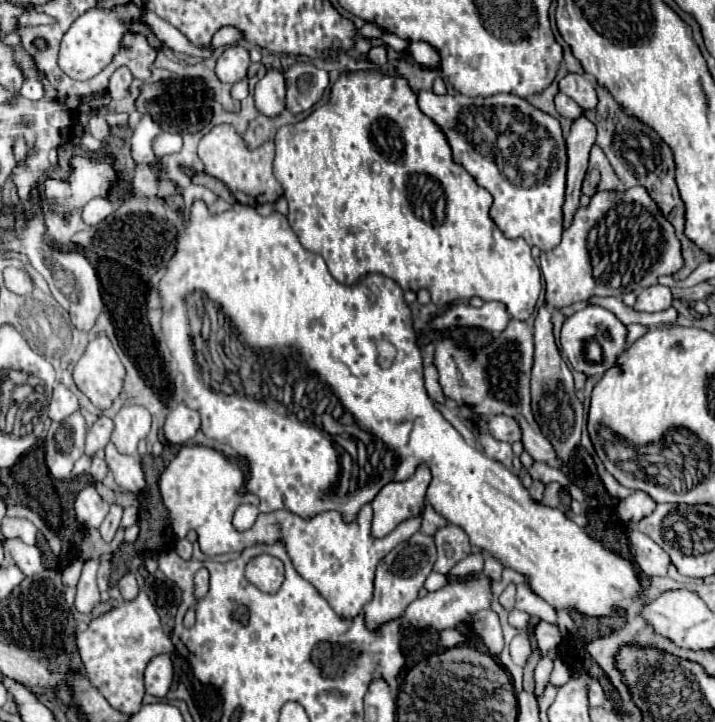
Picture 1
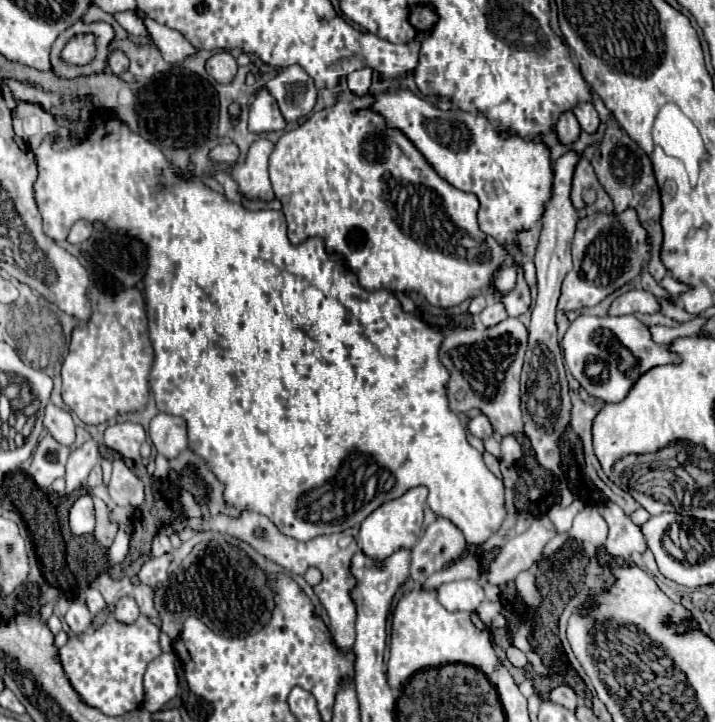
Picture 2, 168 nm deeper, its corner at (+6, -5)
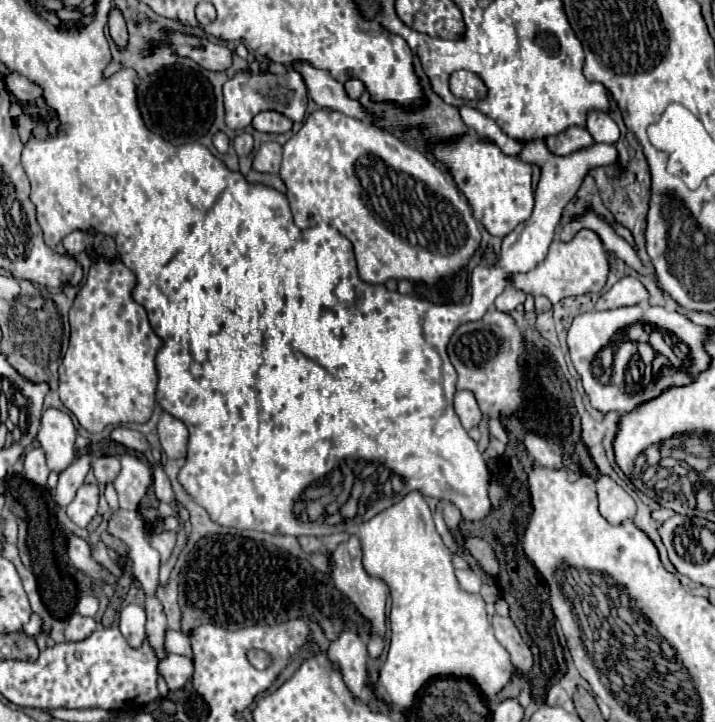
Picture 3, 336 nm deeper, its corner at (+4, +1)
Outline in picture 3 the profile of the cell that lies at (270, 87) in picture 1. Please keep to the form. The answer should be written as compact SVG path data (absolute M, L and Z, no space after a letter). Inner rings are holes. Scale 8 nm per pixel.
M260 112L254 120L252 126L258 132L272 132L272 134L282 134L292 130L292 120L288 120L286 116L278 114L278 112Z

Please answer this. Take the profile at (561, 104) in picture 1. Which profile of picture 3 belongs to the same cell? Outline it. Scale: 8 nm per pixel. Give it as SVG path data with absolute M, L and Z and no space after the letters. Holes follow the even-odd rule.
M570 126L568 130L556 134L556 136L550 136L546 138L546 144L548 148L554 152L554 154L560 154L560 156L568 156L576 150L582 150L582 148L588 148L594 144L590 132L586 128L580 128L580 126Z

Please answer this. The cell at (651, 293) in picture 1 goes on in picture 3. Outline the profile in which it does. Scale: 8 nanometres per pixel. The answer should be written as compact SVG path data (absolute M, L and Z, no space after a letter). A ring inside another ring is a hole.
M626 276L622 280L618 280L608 292L604 292L594 310L610 310L610 308L620 308L620 306L634 306L640 302L648 302L648 292L642 286L642 282L638 278Z

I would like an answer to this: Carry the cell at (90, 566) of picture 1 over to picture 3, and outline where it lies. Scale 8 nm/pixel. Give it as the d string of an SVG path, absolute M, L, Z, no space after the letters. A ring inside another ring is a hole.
M74 614L74 616L70 616L68 622L66 622L64 636L66 636L68 642L76 642L76 640L84 640L84 638L88 638L94 630L96 630L96 622L94 622L94 618L86 618L86 616Z

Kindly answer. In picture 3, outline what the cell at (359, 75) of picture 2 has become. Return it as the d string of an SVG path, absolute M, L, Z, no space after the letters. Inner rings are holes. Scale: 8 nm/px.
M348 80L344 84L344 88L346 88L348 98L354 98L354 100L358 100L362 96L362 92L364 92L364 84L360 80Z

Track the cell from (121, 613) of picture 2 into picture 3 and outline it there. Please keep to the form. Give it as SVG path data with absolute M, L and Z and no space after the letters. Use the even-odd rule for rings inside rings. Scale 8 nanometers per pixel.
M130 604L120 612L120 632L126 636L132 648L140 648L140 644L144 644L144 638L146 638L144 626L146 626L144 608Z

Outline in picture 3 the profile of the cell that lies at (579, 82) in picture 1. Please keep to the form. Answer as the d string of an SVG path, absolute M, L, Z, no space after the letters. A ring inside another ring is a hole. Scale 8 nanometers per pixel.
M590 112L588 116L588 132L592 134L594 142L606 142L606 144L616 144L620 138L620 130L616 122L606 114L606 112Z

